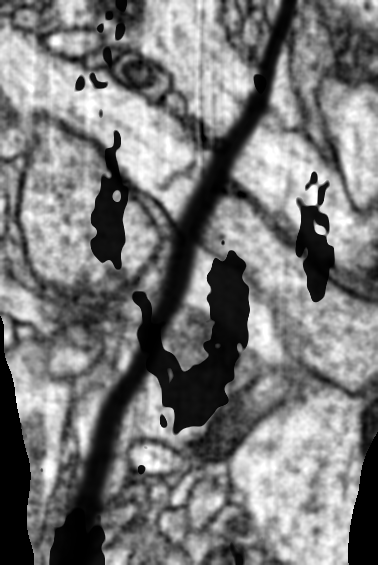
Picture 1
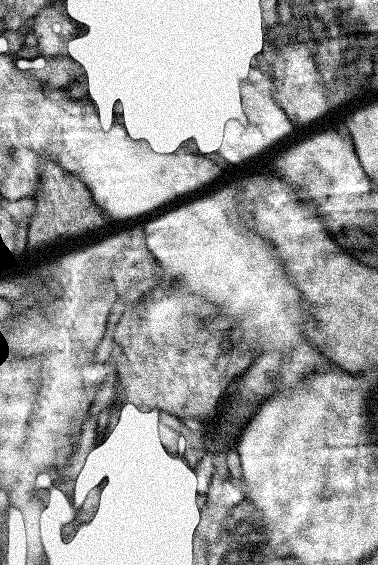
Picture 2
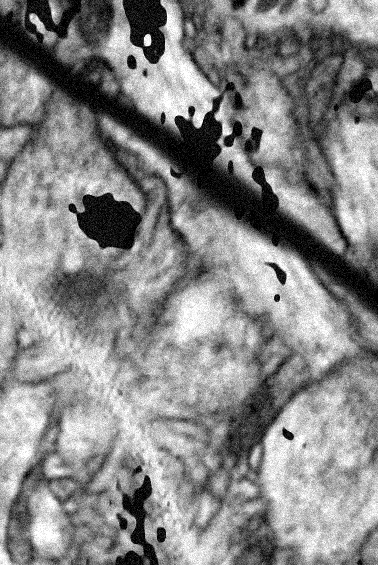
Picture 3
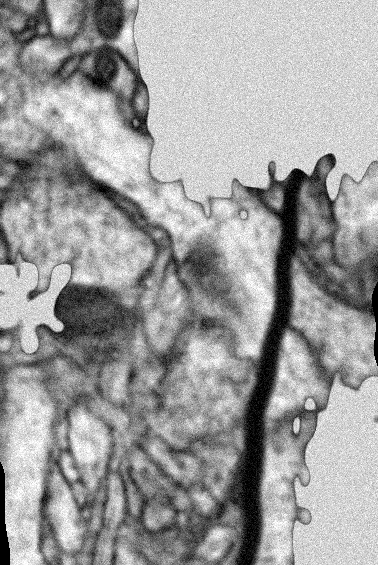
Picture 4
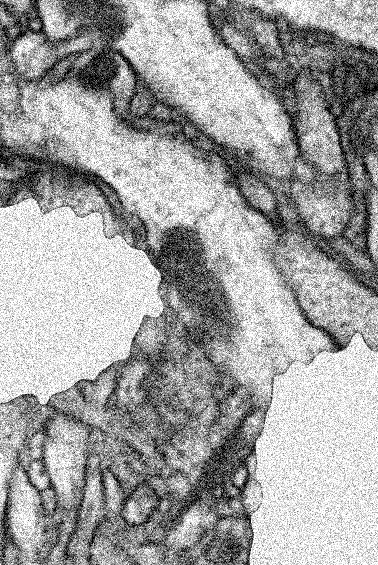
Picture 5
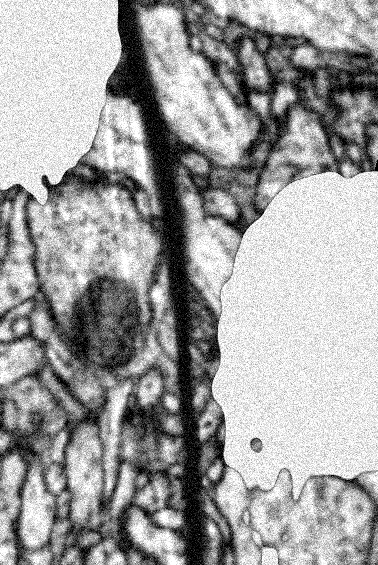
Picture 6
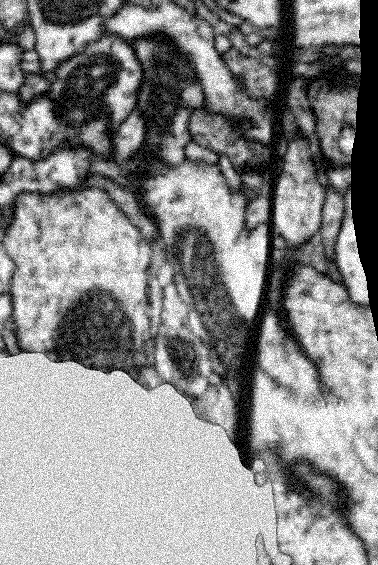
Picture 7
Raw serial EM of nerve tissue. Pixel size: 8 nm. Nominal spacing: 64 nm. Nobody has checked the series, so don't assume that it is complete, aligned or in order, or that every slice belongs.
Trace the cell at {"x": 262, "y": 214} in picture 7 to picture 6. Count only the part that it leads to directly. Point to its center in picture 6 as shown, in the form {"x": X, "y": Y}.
{"x": 217, "y": 203}

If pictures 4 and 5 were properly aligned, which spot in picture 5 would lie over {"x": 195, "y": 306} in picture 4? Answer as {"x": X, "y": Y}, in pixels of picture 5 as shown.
{"x": 176, "y": 304}

